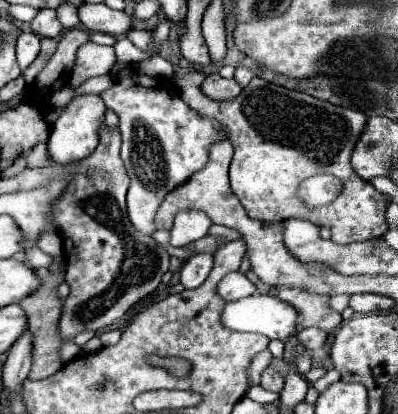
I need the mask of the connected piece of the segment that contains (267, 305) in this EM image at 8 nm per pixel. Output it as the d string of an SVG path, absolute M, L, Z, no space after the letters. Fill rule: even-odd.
M254 293L246 299L226 303L226 307L220 315L220 323L232 331L262 333L268 339L280 339L280 341L288 341L294 335L296 321L298 321L298 311L294 307L290 307L288 303L280 301L274 295L260 295L260 293Z

